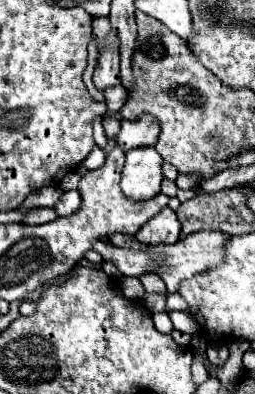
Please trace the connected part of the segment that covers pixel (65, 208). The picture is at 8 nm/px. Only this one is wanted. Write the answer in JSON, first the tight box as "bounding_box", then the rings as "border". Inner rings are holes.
{"bounding_box":[54,189,82,217],"border":[[[72,189],[72,191],[66,191],[66,193],[60,197],[60,201],[56,203],[54,209],[58,211],[60,217],[68,217],[68,215],[72,215],[72,213],[76,213],[76,211],[80,209],[80,203],[82,203],[80,191],[78,191],[78,189]]]}

